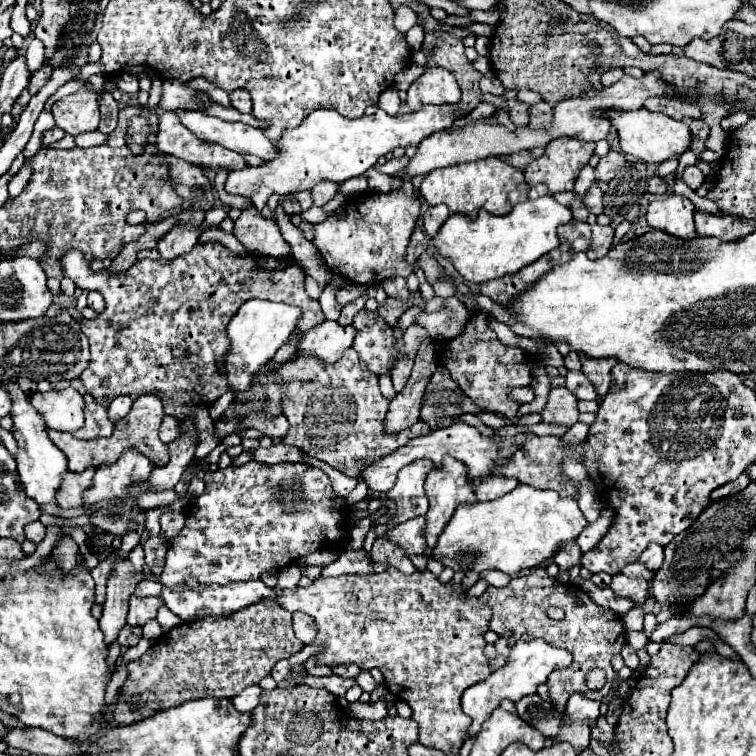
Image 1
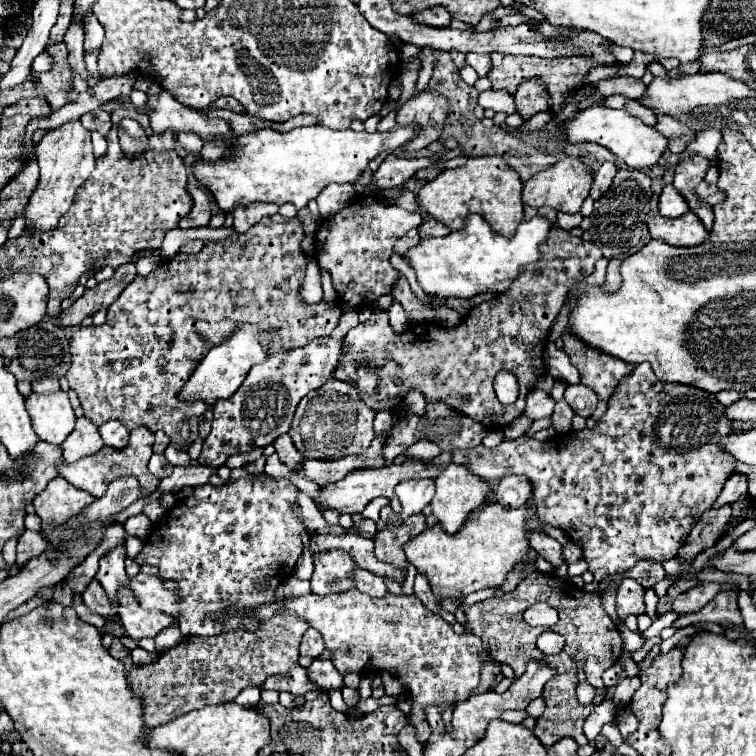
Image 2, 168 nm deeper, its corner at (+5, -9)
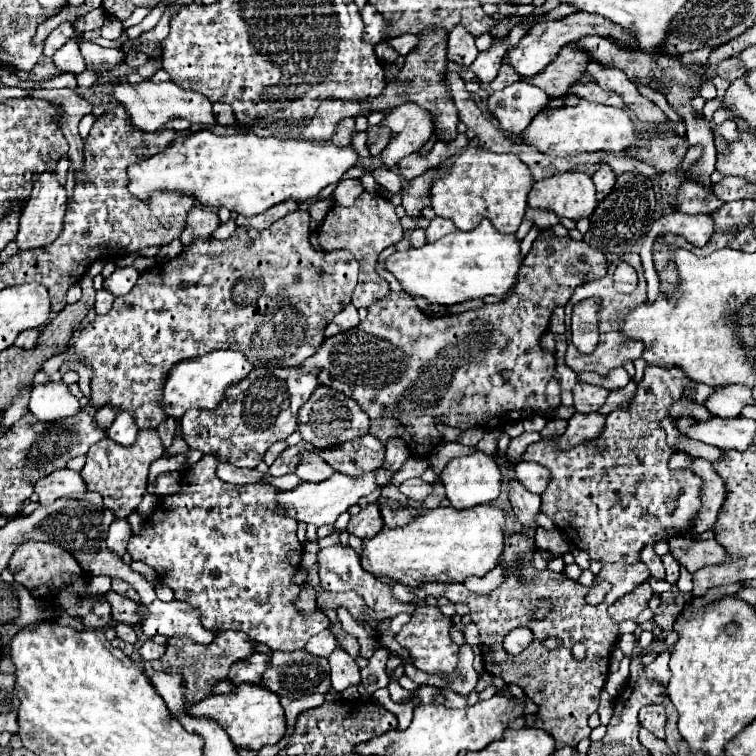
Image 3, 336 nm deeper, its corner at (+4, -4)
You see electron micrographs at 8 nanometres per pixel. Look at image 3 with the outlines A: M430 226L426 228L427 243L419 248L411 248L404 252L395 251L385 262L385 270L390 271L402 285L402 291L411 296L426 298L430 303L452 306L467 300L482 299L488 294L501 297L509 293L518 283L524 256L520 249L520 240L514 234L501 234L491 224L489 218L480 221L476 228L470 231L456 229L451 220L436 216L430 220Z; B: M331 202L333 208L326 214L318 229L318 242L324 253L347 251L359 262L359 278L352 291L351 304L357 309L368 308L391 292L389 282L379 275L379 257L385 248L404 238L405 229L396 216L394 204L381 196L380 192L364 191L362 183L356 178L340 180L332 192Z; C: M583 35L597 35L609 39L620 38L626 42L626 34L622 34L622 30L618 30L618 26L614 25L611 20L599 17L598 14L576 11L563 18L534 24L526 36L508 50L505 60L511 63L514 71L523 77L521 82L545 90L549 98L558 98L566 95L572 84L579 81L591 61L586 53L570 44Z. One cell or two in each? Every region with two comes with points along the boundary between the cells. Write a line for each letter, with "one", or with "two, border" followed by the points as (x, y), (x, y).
A: two, border (457, 229), (442, 235), (433, 242), (427, 243)
B: two, border (365, 191), (347, 206), (333, 205)
C: two, border (569, 44), (567, 43), (541, 71), (523, 77)

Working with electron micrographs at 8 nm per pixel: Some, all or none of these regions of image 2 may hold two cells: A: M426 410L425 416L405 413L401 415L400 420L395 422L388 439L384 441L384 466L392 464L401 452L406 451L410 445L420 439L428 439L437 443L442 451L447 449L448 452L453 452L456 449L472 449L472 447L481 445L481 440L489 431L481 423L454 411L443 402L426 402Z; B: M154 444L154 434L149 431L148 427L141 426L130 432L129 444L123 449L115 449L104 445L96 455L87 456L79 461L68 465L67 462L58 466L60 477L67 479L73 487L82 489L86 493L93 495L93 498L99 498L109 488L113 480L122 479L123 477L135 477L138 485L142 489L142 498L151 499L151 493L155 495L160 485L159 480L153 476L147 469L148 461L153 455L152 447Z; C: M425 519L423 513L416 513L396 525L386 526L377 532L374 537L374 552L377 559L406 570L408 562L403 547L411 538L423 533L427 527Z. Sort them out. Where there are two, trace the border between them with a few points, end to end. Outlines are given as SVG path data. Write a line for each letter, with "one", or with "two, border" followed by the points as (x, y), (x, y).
A: one
B: one
C: one

